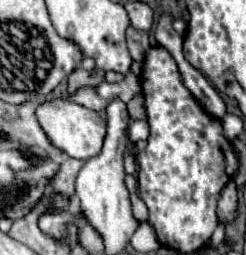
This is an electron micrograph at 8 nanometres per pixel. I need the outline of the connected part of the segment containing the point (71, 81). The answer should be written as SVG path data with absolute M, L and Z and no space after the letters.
M78 67L78 69L74 69L72 75L68 77L68 91L74 93L74 91L80 89L80 87L96 87L100 81L104 81L104 77L102 77L100 71L96 71L94 75L90 75L90 73L84 71L82 67Z

